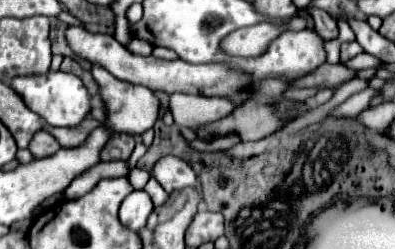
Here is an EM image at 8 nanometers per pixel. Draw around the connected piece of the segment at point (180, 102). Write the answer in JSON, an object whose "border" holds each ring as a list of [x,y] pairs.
{"border":[[[173,93],[169,101],[169,109],[173,113],[175,125],[193,129],[195,125],[203,125],[225,117],[227,113],[231,113],[234,105],[224,97]]]}

